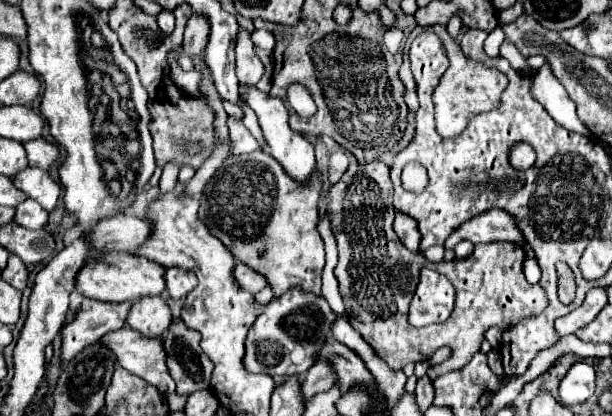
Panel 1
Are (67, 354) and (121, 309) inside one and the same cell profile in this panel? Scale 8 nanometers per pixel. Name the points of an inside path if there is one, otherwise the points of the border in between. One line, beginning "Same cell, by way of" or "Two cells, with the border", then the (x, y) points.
Same cell, by way of (79, 344), (81, 327)

